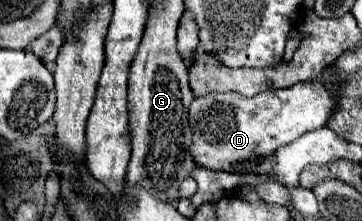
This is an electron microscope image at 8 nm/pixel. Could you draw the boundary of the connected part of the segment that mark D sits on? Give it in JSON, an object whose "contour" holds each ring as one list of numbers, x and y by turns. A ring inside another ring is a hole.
{"contour":[[323,79,317,81,309,81,307,83,297,83,289,89,271,89,271,91,263,91,255,97,245,97,239,93,207,93,201,97,195,97,191,107,189,107,189,127,193,133,193,145,191,145,191,153,193,153,193,161,199,167,211,169,211,171,237,171,241,173,241,167,247,161,259,159,259,157,267,157,271,155,275,149,295,141,299,135,307,133,307,131,315,131,325,127,331,111,333,111,333,85,325,83]]}

